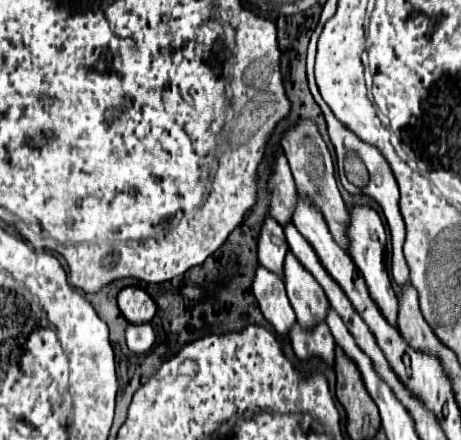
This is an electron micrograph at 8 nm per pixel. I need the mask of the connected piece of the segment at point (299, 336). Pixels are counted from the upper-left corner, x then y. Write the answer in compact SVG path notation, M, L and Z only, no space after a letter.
M295 322L289 332L289 338L291 338L291 346L295 350L295 356L299 360L319 356L327 364L333 366L335 340L333 340L333 334L325 322L317 322L311 330L305 330L299 322Z

